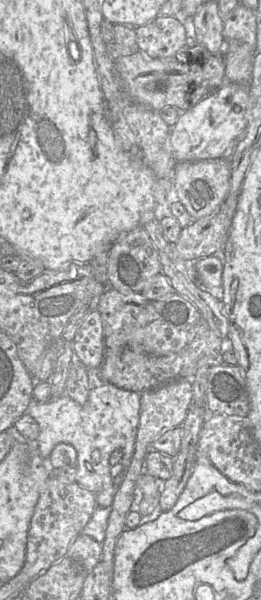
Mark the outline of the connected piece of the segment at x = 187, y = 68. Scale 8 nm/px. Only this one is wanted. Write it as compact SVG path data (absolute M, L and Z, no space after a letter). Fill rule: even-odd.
M200 43L168 58L153 58L137 50L117 59L116 67L130 96L156 111L165 106L186 111L226 83L224 55L212 54Z

